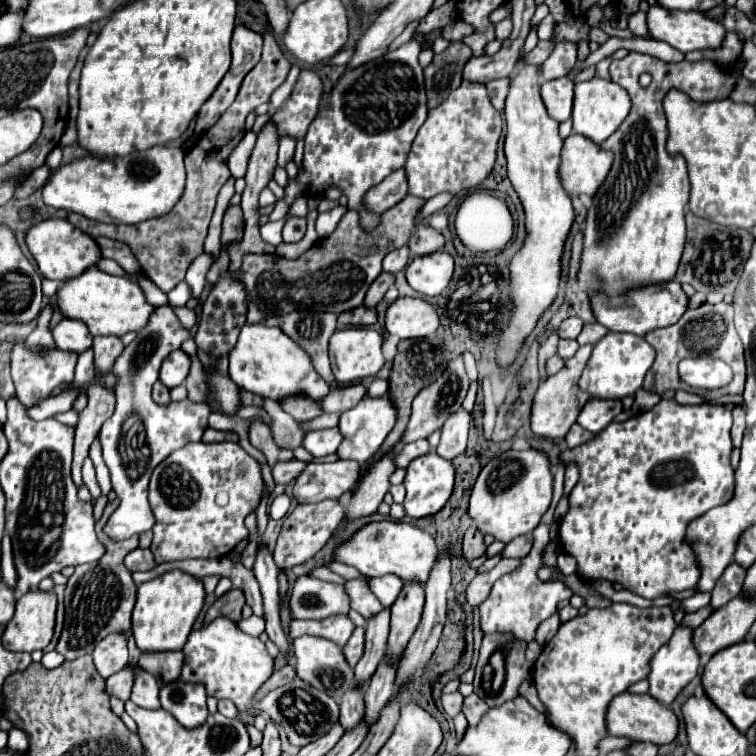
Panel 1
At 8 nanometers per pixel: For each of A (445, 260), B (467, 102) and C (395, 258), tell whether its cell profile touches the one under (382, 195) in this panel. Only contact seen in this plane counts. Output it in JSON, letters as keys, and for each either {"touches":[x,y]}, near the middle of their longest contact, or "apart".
{"A":"apart","B":{"touches":[407,179]},"C":"apart"}

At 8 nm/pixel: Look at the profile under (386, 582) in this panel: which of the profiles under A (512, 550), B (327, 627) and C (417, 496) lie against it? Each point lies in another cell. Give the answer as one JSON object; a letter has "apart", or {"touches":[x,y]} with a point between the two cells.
{"A":"apart","B":"apart","C":"apart"}

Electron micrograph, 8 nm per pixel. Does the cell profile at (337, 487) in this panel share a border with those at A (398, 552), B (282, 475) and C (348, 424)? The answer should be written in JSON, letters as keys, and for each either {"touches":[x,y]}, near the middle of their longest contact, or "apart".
{"A":"apart","B":{"touches":[300,474]},"C":{"touches":[352,459]}}

